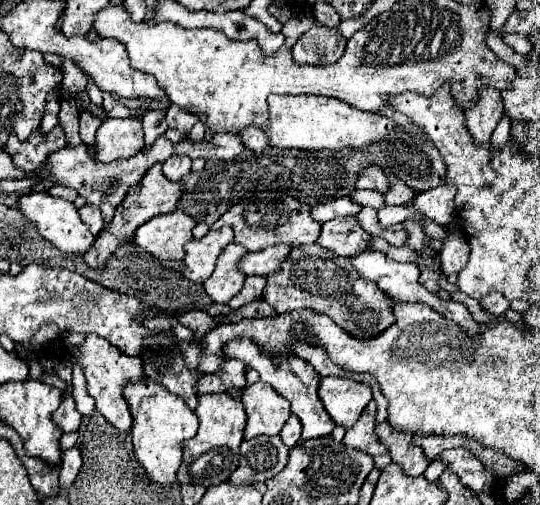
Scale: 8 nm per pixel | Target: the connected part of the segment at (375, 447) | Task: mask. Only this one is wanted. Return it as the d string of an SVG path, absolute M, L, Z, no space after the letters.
M371 400L365 406L357 424L347 428L347 434L345 434L343 442L351 448L357 448L357 450L369 454L369 456L387 454L387 448L379 442L379 438L375 434L375 414L377 414L377 404L375 404L375 400Z

